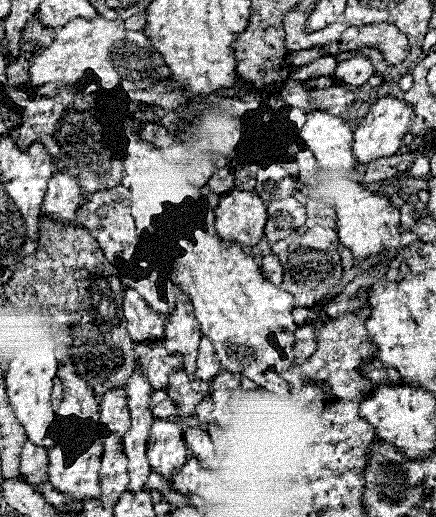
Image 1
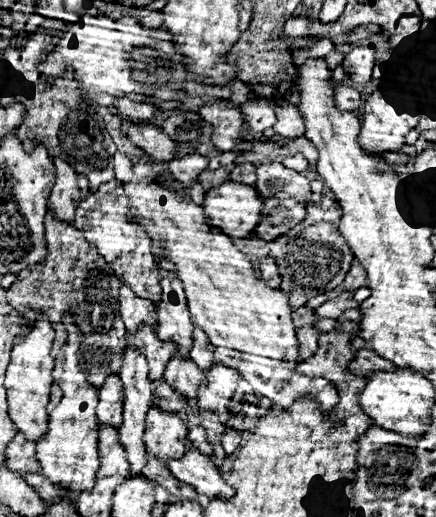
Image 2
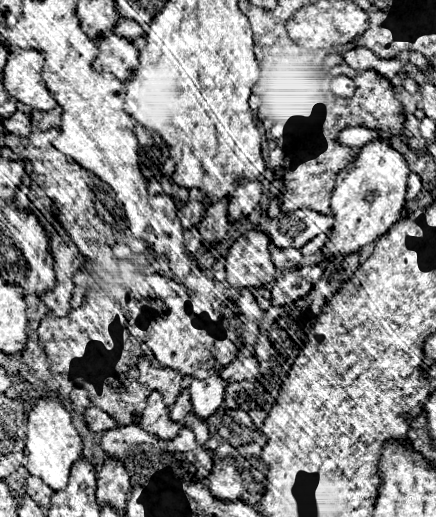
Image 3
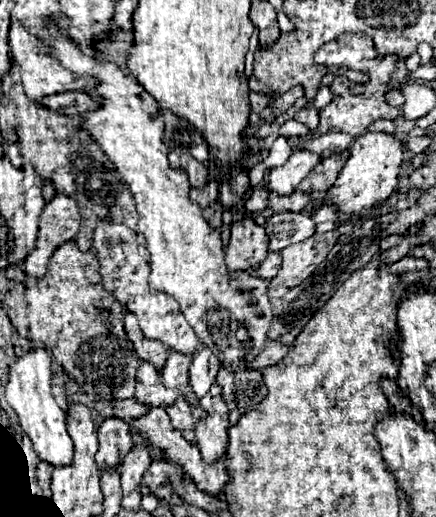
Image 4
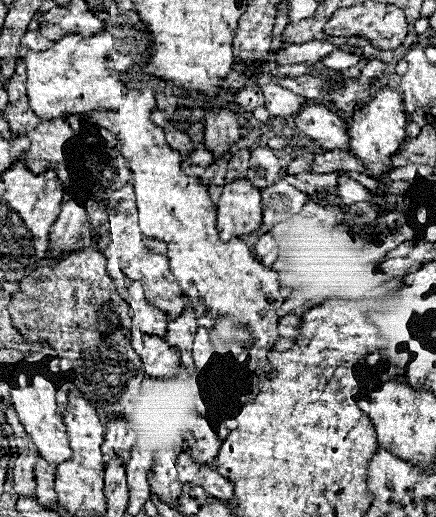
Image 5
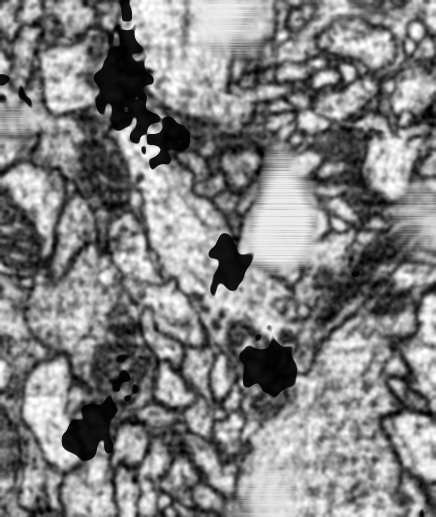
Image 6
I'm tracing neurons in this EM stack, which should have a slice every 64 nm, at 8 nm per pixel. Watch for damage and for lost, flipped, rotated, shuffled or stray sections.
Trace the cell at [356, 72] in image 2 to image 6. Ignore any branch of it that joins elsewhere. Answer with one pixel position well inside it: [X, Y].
[320, 79]

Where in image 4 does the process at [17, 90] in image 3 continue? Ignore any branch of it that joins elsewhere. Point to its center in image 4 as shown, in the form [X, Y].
[41, 75]

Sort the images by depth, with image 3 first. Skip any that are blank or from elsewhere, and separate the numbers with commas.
3, 4, 6, 5, 1, 2

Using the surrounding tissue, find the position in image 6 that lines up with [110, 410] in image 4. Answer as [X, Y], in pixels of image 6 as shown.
[128, 423]

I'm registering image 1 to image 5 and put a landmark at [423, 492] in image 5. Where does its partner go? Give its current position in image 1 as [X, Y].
[428, 498]

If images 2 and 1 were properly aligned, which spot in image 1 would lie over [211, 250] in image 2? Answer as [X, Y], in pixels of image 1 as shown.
[221, 250]

